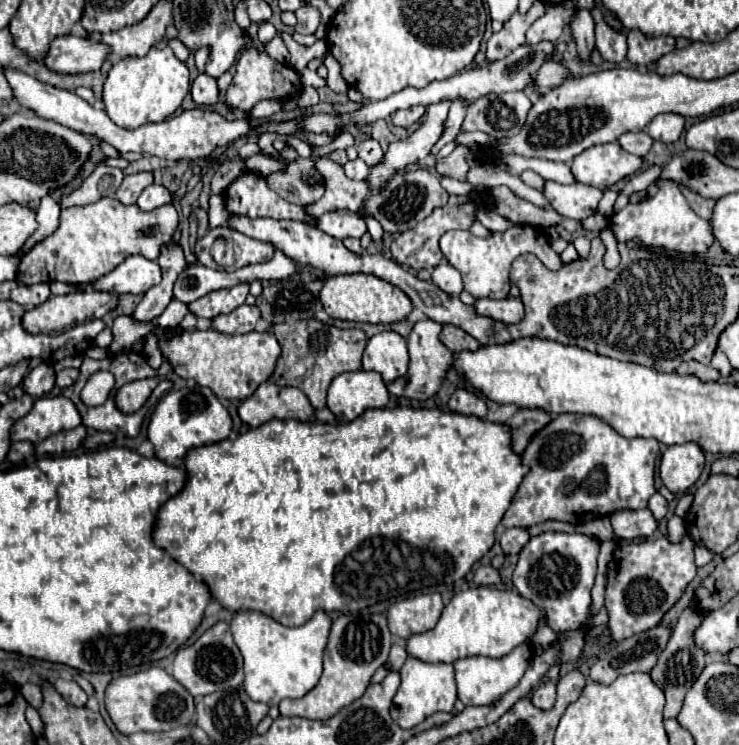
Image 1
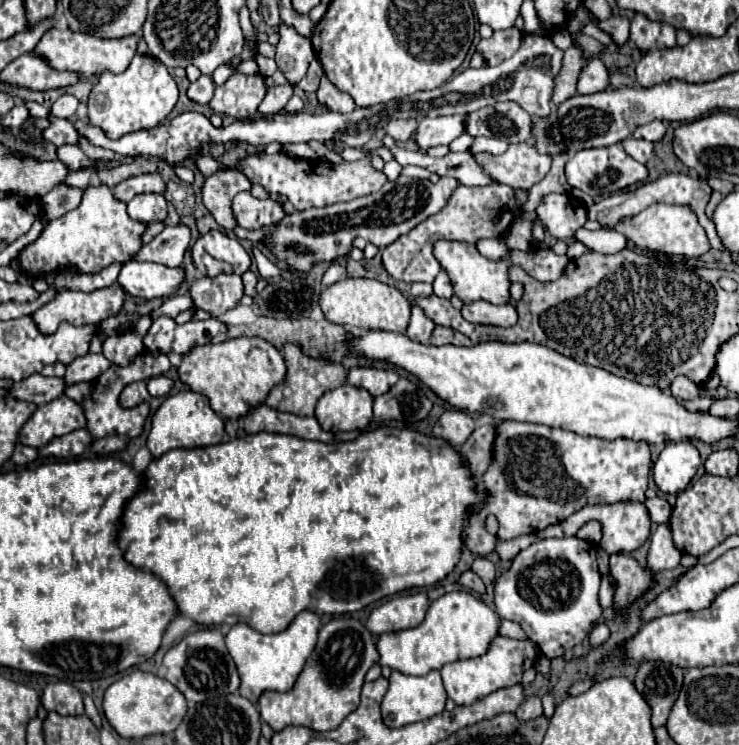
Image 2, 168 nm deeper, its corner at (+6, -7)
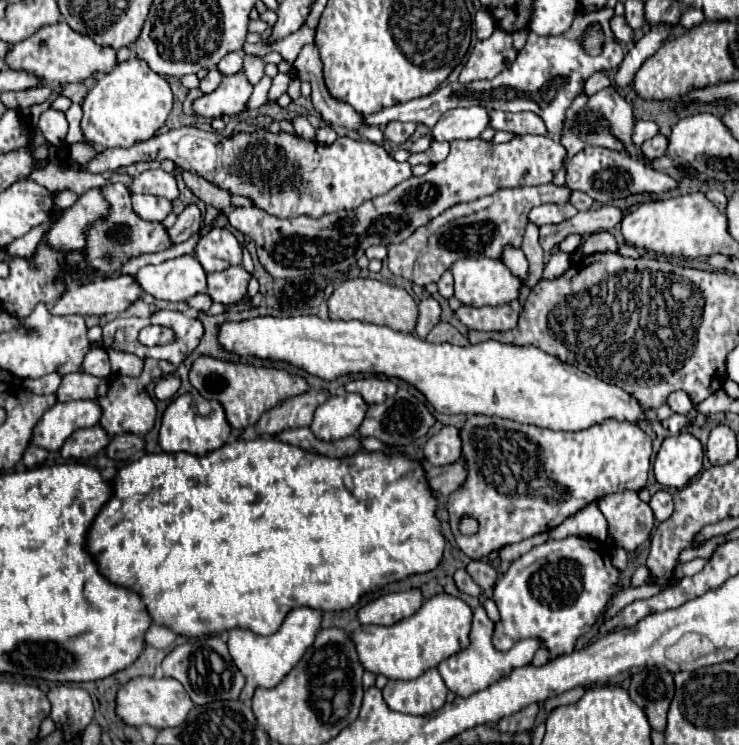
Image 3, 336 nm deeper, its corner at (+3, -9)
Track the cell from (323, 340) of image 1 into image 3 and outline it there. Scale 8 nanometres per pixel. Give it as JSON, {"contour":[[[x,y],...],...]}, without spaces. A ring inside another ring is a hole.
{"contour":[[[316,390],[316,392],[290,396],[262,414],[262,418],[256,424],[256,432],[274,436],[276,432],[286,430],[286,428],[310,426],[314,410],[328,398],[330,398],[328,390]]]}

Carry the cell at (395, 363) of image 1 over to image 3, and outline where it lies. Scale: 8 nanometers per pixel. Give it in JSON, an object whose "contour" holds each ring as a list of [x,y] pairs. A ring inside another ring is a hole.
{"contour":[[[367,376],[346,382],[346,390],[360,394],[366,400],[366,404],[380,404],[394,396],[398,387],[391,379]]]}

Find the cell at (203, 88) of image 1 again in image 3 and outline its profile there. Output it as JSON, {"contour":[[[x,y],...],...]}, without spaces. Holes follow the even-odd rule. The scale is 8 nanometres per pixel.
{"contour":[[[212,68],[212,70],[200,80],[200,90],[202,90],[202,94],[210,94],[210,92],[214,92],[214,90],[218,88],[220,80],[222,80],[222,74],[218,72],[218,68]]]}

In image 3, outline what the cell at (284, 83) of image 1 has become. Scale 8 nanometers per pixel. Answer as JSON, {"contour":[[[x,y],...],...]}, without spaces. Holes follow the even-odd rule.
{"contour":[[[238,72],[234,76],[224,76],[222,84],[214,92],[198,98],[192,108],[196,114],[206,118],[242,114],[252,96],[252,90],[254,86],[248,82],[244,72]]]}

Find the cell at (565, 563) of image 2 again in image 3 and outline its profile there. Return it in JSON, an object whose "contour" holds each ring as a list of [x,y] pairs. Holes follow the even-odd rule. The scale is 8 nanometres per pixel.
{"contour":[[[570,536],[566,540],[548,540],[542,546],[532,548],[526,556],[512,562],[508,572],[496,582],[492,600],[500,610],[500,624],[494,630],[494,646],[498,650],[510,650],[514,642],[522,638],[538,638],[542,648],[550,652],[550,660],[570,654],[580,636],[590,632],[598,622],[602,610],[614,594],[614,586],[620,578],[620,572],[610,564],[610,552],[598,540],[586,540]]]}

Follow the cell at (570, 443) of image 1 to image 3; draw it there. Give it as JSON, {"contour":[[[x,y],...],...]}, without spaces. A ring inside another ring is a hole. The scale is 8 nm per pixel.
{"contour":[[[468,416],[462,428],[462,458],[468,466],[466,482],[450,494],[448,512],[450,526],[458,548],[472,560],[488,558],[490,552],[504,548],[506,544],[522,542],[534,534],[546,532],[562,524],[568,516],[576,514],[584,506],[600,500],[602,496],[642,490],[648,480],[652,456],[652,440],[636,424],[606,420],[582,432],[554,432],[530,424],[518,424],[494,416]],[[470,516],[478,522],[478,532],[466,536],[460,532],[460,520]]]}

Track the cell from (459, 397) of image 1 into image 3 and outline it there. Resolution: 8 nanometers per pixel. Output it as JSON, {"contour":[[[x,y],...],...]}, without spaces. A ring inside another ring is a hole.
{"contour":[[[444,426],[424,446],[424,456],[432,466],[452,464],[460,458],[460,454],[462,454],[462,438],[456,426]]]}

